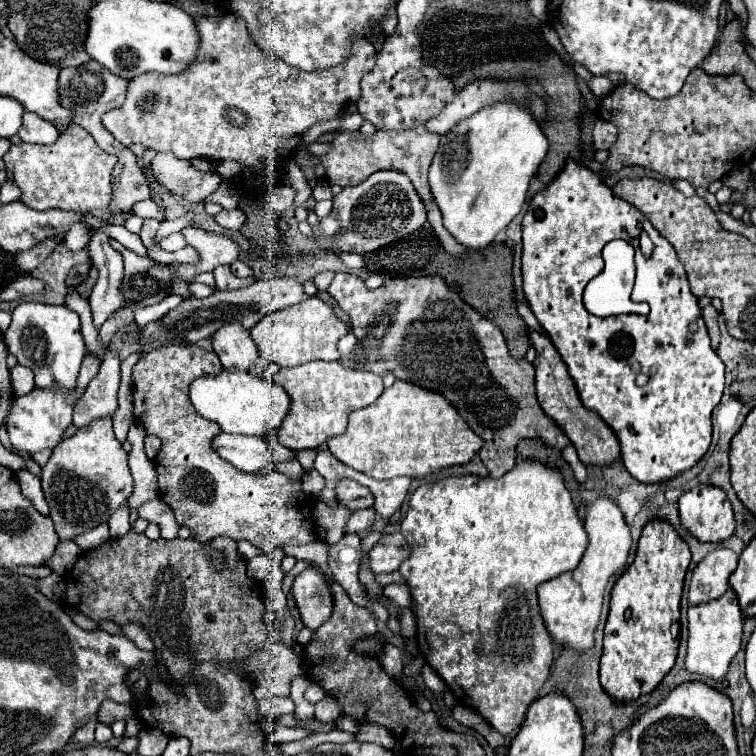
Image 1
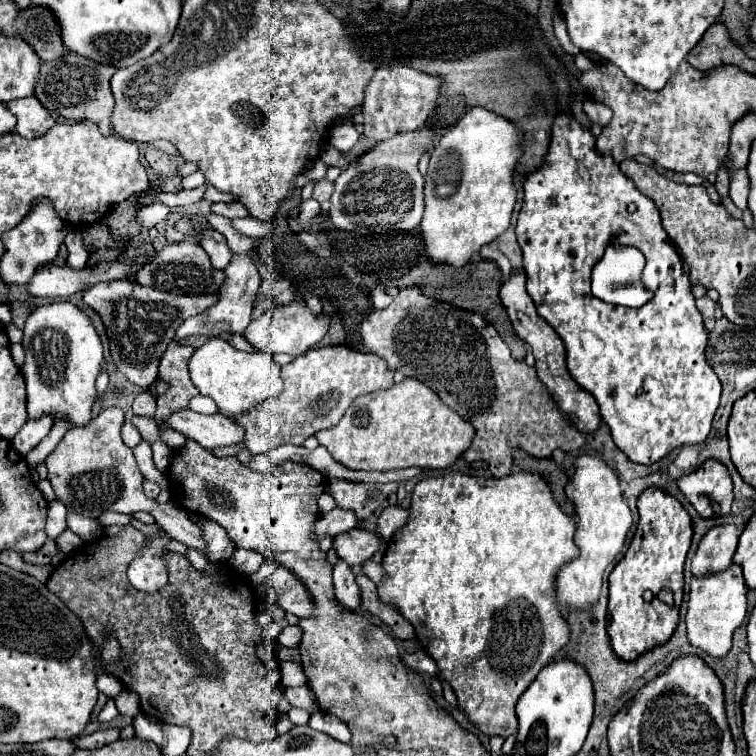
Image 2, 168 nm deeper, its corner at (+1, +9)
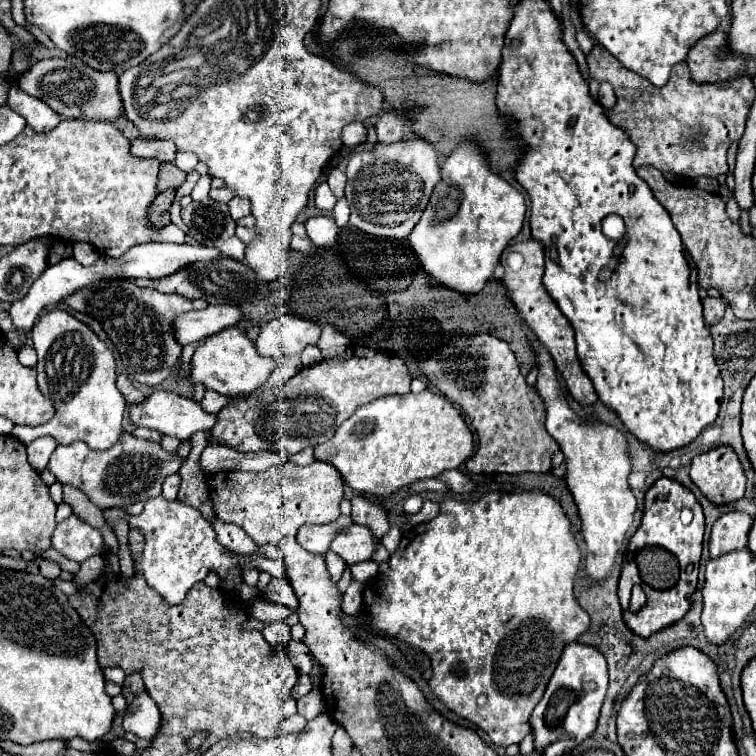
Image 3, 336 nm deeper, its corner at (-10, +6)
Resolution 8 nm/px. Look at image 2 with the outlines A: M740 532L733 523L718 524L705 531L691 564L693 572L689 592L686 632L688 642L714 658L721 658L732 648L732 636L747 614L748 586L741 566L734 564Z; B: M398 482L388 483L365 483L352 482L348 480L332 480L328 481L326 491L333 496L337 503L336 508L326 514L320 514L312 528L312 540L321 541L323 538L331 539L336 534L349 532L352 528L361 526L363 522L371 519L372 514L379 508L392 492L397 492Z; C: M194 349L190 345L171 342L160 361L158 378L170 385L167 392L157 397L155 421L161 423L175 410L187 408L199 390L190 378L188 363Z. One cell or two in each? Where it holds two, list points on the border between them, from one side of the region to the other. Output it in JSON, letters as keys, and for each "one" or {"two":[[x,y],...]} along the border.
{"A":{"two":[[733,564],[731,563],[724,569],[711,570],[699,576],[694,575]]},"B":{"two":[[337,507],[352,511],[358,525]]},"C":"one"}

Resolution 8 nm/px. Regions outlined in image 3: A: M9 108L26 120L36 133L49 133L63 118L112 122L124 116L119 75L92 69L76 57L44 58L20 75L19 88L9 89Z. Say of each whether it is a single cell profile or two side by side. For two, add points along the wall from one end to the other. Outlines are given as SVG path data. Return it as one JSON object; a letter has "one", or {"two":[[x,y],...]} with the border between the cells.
{"A":{"two":[[18,88],[43,100],[61,118]]}}

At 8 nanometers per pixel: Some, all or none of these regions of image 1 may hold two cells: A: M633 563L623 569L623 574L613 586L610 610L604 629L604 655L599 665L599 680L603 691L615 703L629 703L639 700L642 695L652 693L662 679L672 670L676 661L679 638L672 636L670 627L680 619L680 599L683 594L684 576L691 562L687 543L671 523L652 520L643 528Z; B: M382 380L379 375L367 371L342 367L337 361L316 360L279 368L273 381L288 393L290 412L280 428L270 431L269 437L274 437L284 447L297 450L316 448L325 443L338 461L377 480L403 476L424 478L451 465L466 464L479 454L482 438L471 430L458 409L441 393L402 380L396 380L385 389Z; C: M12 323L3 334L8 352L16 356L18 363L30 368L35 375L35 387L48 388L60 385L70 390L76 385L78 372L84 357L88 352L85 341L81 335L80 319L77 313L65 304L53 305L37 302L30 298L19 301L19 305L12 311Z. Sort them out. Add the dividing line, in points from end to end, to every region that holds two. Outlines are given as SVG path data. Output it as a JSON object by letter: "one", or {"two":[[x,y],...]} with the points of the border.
{"A":"one","B":{"two":[[384,388],[368,406],[354,410],[347,417],[345,428],[327,443]]},"C":"one"}

